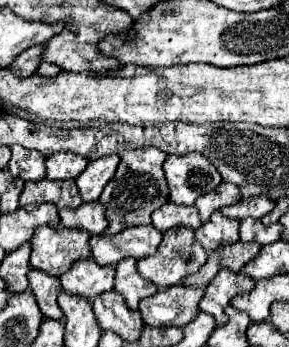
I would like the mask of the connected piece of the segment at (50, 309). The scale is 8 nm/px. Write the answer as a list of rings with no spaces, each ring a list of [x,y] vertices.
[[[31,270],[29,272],[29,286],[37,298],[37,304],[39,304],[43,318],[63,320],[63,312],[57,304],[57,294],[61,292],[59,278],[45,274],[45,272],[39,272],[39,270]]]

